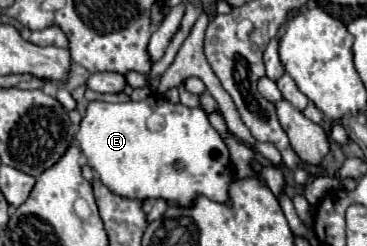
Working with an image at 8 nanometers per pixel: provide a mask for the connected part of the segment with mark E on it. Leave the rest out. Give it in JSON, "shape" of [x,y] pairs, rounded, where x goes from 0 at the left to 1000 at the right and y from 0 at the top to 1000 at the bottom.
{"shape":[[[409,386],[392,411],[349,419],[245,411],[234,435],[234,467],[218,492],[207,573],[218,581],[240,671],[316,793],[381,817],[441,801],[458,825],[501,841],[523,833],[540,793],[561,793],[567,809],[594,825],[621,825],[621,752],[632,736],[621,598],[545,435],[518,443],[496,419],[463,419],[441,386]]]}

